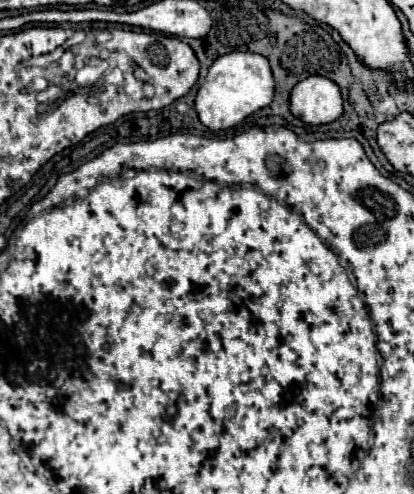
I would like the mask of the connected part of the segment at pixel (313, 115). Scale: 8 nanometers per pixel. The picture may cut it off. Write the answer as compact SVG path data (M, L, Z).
M309 76L291 90L291 114L305 124L321 126L343 114L341 92L323 76Z

